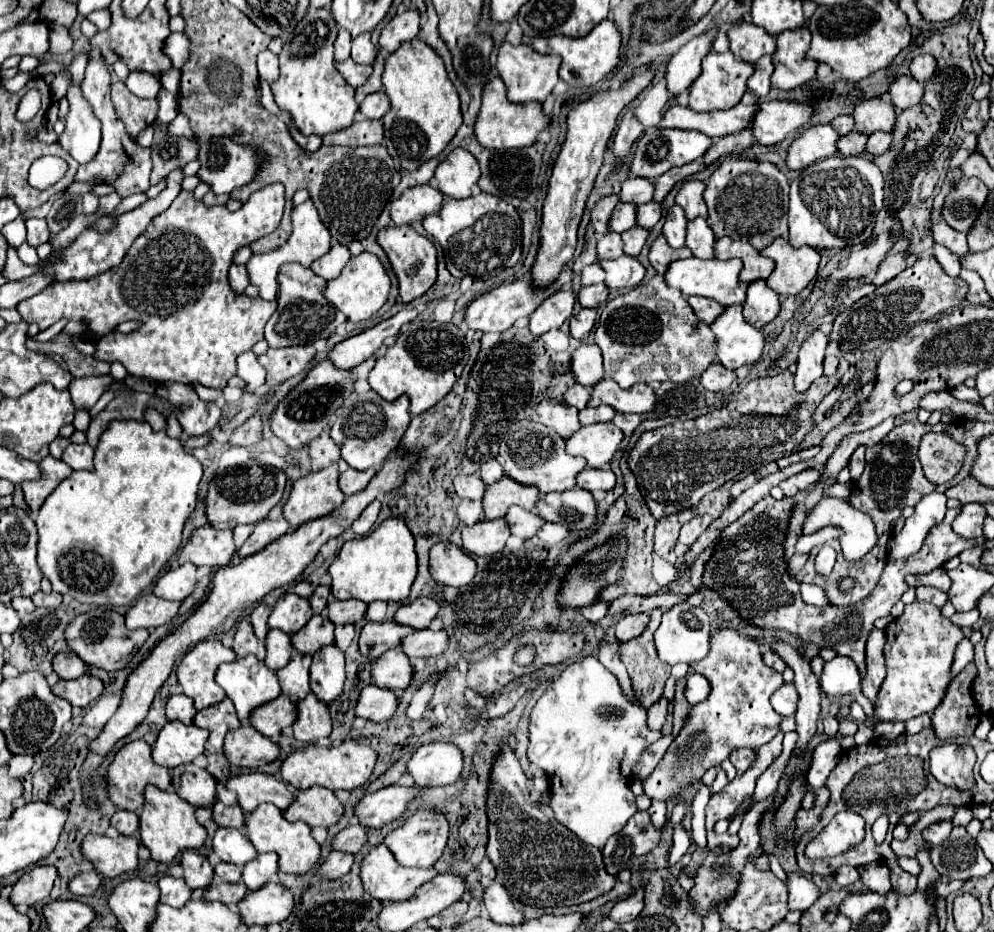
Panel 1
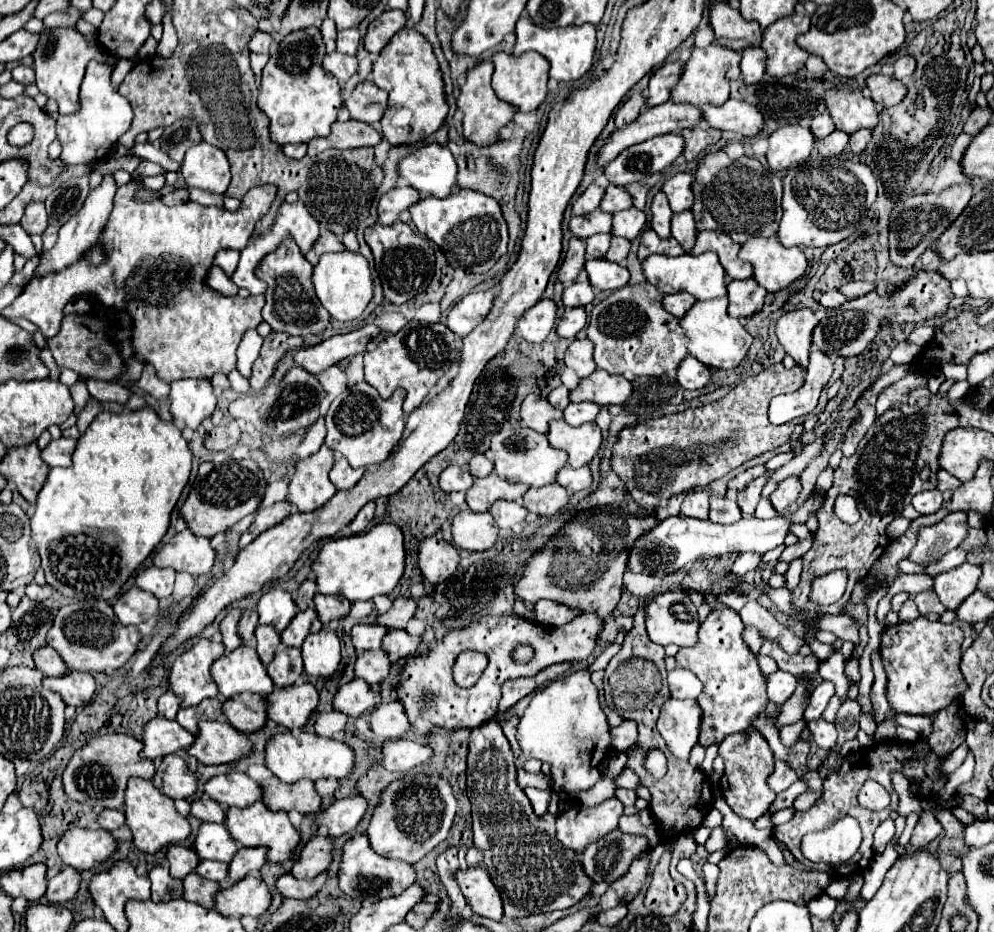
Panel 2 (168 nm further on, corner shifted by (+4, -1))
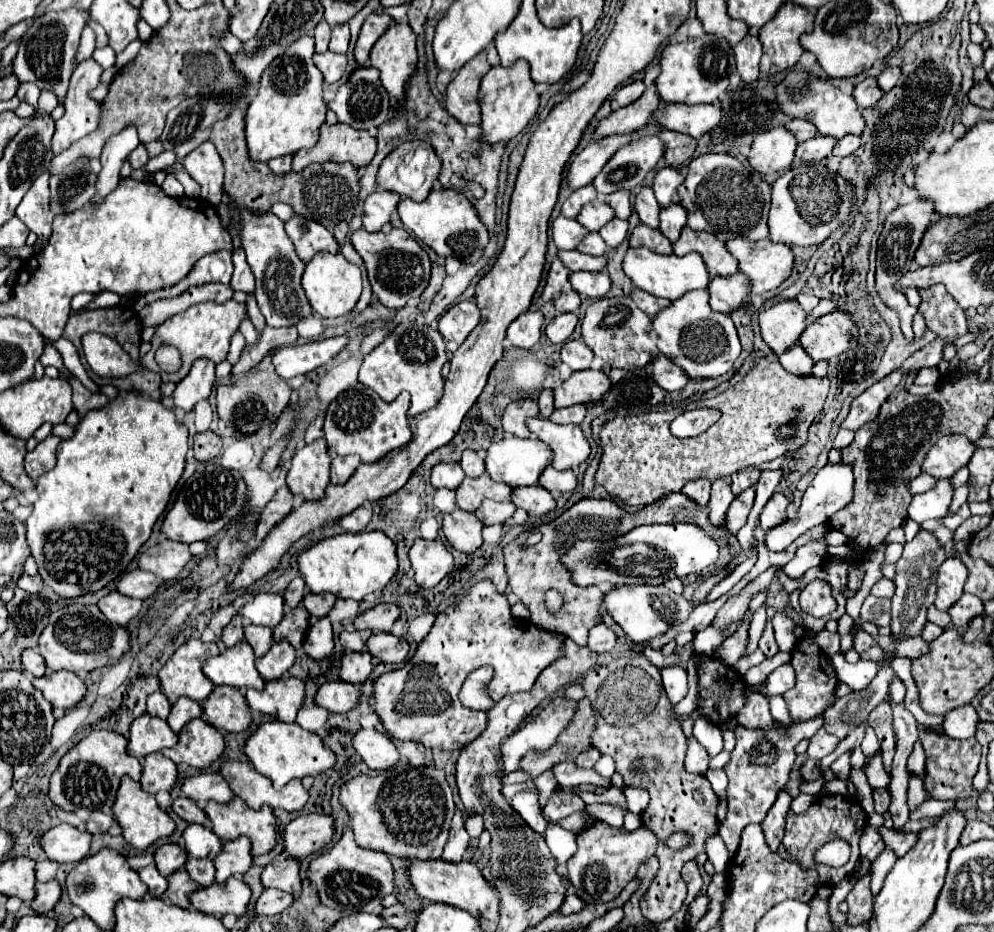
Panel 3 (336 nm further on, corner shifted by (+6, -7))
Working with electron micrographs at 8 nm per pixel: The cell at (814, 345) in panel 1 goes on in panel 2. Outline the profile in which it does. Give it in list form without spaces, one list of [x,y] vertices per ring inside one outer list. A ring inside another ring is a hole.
[[[798,308],[782,314],[776,320],[776,338],[784,346],[798,366],[808,366],[808,350],[812,340],[812,330],[818,324],[818,318],[810,308]]]

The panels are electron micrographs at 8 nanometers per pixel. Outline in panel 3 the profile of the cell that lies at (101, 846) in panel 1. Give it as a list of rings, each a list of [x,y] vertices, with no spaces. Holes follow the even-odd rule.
[[[60,824],[42,836],[42,848],[46,856],[60,864],[76,864],[90,852],[92,834],[80,832],[70,824]]]

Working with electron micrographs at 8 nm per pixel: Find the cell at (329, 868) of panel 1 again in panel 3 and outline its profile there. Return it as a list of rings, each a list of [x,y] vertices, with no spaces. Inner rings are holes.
[[[266,888],[264,894],[256,902],[256,914],[274,916],[274,914],[286,910],[292,902],[294,902],[294,894],[278,892],[276,888]]]

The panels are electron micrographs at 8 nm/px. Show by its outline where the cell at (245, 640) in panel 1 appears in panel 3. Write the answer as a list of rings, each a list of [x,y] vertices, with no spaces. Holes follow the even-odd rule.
[[[230,604],[230,606],[226,606],[226,608],[222,608],[222,610],[218,610],[214,616],[212,616],[212,622],[210,622],[210,628],[214,630],[214,634],[216,634],[216,644],[222,644],[222,628],[236,616],[238,612],[236,612],[236,608]]]

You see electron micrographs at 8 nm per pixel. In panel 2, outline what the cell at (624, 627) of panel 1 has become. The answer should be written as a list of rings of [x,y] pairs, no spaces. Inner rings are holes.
[[[628,616],[608,618],[608,620],[604,622],[604,628],[602,628],[602,632],[598,634],[598,638],[600,638],[602,642],[608,642],[608,644],[612,644],[612,642],[622,644],[622,642],[624,642],[624,636],[628,634],[630,628],[632,628],[632,618],[628,618]]]

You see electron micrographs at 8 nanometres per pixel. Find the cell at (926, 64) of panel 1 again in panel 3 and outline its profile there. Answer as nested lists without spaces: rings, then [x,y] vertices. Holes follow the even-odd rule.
[[[886,68],[886,70],[878,76],[878,84],[880,84],[880,88],[882,88],[884,92],[892,90],[892,88],[898,84],[900,74],[902,74],[900,68]]]

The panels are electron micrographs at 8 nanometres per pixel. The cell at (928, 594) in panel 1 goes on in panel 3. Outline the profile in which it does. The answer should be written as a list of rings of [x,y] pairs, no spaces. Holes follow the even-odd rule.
[[[930,606],[928,608],[928,622],[934,622],[934,624],[938,624],[942,628],[948,628],[950,626],[950,614],[938,610],[936,606]]]

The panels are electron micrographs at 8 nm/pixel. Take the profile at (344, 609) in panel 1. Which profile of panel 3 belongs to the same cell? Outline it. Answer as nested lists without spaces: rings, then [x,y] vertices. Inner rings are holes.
[[[306,594],[304,596],[304,606],[310,612],[312,620],[320,620],[322,616],[328,616],[328,612],[332,610],[332,606],[336,604],[336,596],[334,594]]]

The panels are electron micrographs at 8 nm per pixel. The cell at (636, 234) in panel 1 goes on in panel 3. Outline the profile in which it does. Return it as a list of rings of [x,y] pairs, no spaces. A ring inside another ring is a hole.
[[[570,250],[570,252],[558,252],[560,260],[574,272],[574,270],[606,270],[608,266],[608,256],[586,256],[578,250]]]

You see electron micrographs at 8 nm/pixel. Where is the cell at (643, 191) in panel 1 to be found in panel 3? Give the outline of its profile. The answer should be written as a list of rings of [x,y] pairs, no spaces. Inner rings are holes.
[[[592,200],[590,204],[586,204],[578,216],[578,222],[586,228],[590,228],[592,232],[594,230],[600,230],[608,220],[614,218],[614,210],[610,204],[606,204],[604,200]]]

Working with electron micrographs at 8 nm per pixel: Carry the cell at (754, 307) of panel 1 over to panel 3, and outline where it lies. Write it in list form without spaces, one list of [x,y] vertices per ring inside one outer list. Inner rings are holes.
[[[742,272],[728,276],[728,278],[716,276],[710,280],[708,292],[710,292],[710,306],[716,312],[730,314],[732,310],[736,310],[748,302],[750,282],[746,280],[746,276]]]

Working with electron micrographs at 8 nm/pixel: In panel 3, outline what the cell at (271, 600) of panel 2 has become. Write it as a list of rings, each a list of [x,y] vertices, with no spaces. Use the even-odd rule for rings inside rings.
[[[256,594],[254,600],[242,608],[242,616],[252,624],[276,628],[284,616],[284,598],[280,594]]]

